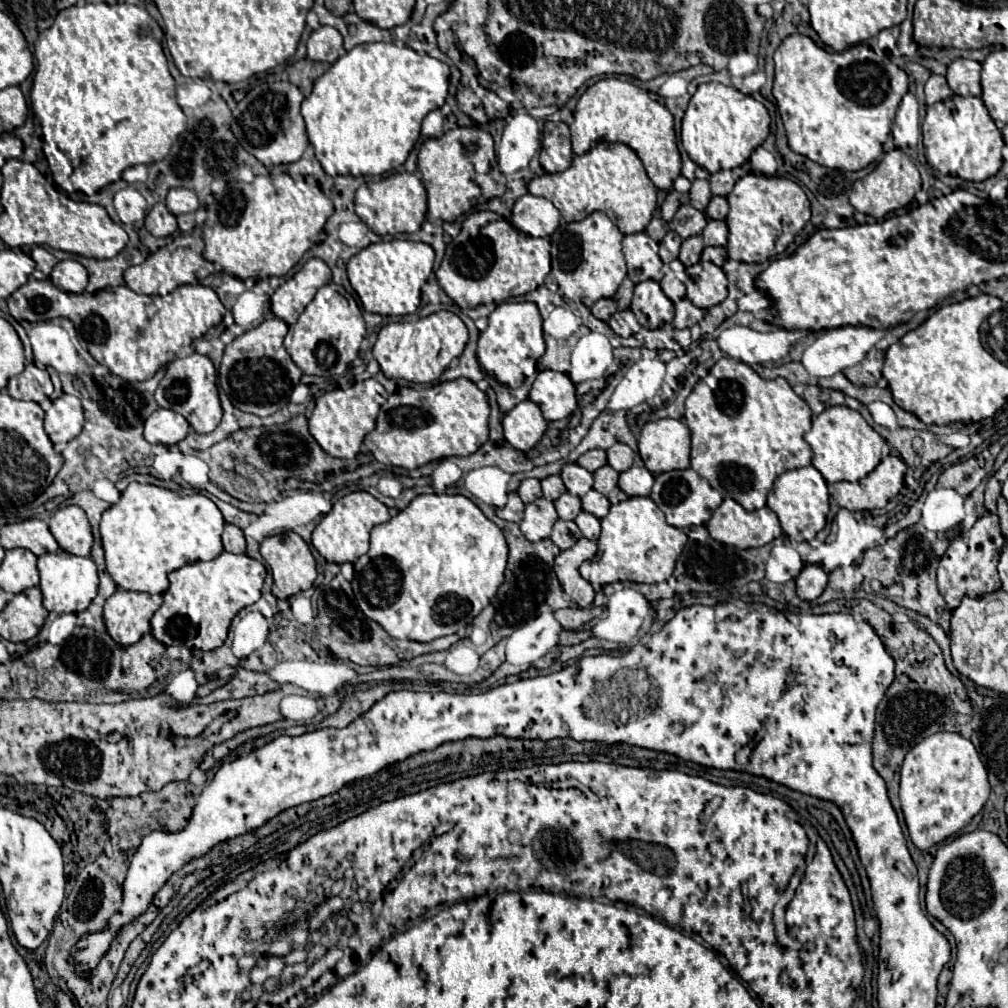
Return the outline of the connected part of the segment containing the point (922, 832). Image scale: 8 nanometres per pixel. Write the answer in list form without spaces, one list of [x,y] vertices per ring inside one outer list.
[[[934,733],[912,747],[902,763],[900,799],[908,833],[918,849],[928,849],[960,831],[986,803],[990,783],[976,747],[958,733]]]

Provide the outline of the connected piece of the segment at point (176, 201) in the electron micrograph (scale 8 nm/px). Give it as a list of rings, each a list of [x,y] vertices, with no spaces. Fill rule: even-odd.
[[[174,187],[166,195],[166,207],[174,215],[194,213],[198,209],[198,197],[194,191],[190,191],[186,187]]]

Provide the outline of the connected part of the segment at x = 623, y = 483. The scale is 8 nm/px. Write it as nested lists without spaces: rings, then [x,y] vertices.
[[[630,467],[620,473],[618,487],[630,497],[632,495],[644,497],[652,491],[652,483],[654,483],[654,475],[646,467]]]

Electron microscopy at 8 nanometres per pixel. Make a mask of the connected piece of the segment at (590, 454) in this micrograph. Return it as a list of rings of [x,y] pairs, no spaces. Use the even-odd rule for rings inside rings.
[[[592,449],[592,451],[586,451],[586,453],[582,453],[580,457],[578,457],[578,461],[576,461],[580,467],[584,467],[584,469],[588,469],[590,473],[594,473],[596,469],[600,469],[602,465],[606,465],[606,451],[602,451],[602,449]]]

